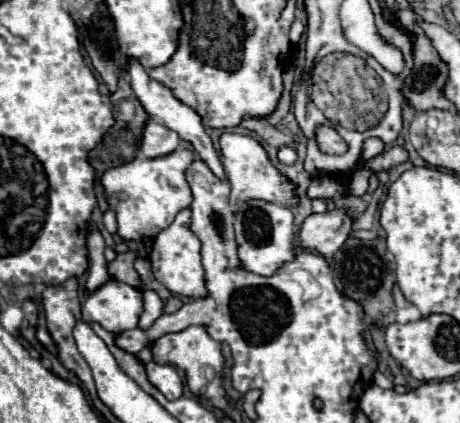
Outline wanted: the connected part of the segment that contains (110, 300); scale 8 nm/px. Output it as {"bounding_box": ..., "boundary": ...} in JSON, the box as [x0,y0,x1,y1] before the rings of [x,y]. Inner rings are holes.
{"bounding_box":[82,278,144,332],"boundary":[[[110,278],[96,292],[90,293],[82,305],[82,317],[98,322],[104,330],[124,332],[138,326],[138,318],[144,312],[140,290]]]}

